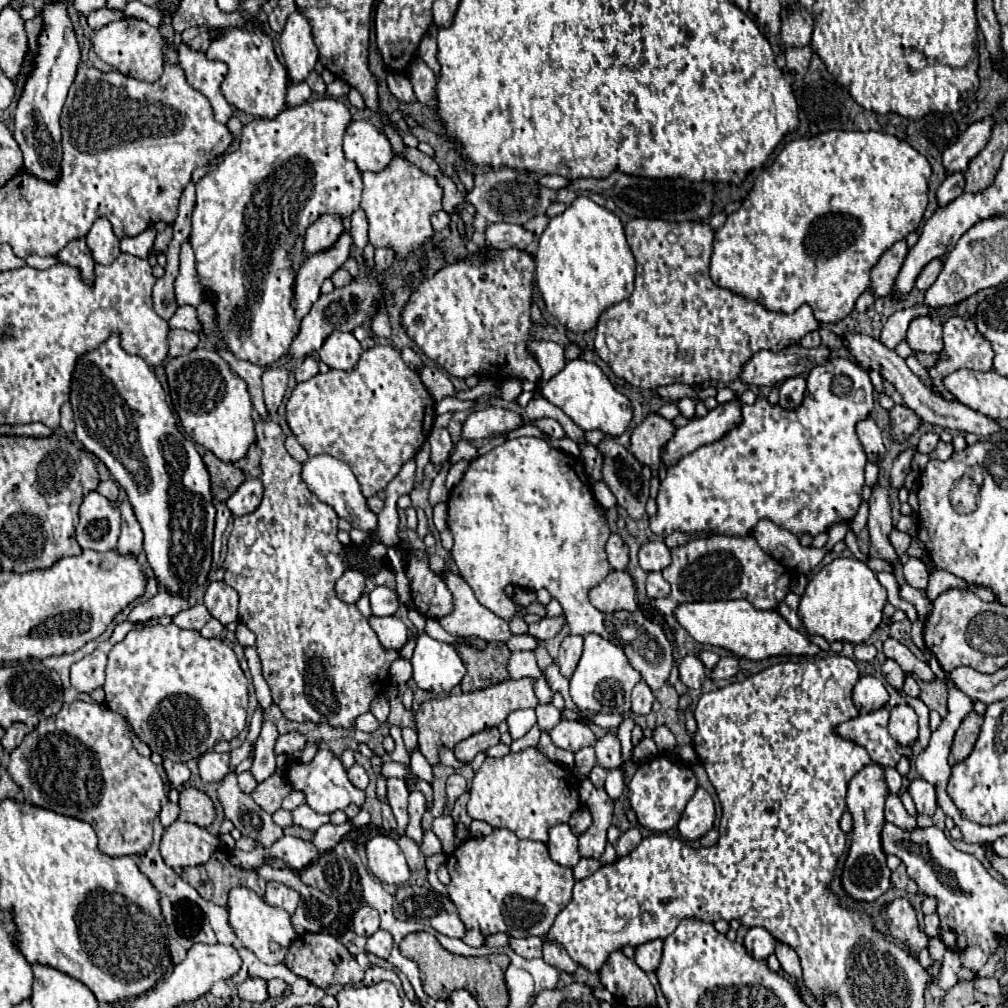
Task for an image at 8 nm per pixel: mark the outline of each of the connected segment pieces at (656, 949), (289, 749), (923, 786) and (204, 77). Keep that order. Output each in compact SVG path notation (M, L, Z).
M651 940L635 950L635 962L645 972L655 972L659 968L663 954L663 940Z
M289 732L277 738L275 754L293 754L305 746L305 736L299 732Z
M917 778L909 784L909 796L913 798L919 814L927 814L927 816L935 814L937 804L935 804L935 786L933 784L927 784L925 780Z
M185 44L179 46L179 66L187 74L187 82L211 102L215 120L227 124L233 114L233 108L219 92L219 84L227 74L227 66L223 62L207 60L203 52L193 52Z

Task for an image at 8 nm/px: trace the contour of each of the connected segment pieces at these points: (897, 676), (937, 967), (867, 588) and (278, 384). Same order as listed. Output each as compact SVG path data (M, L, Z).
M885 660L883 664L883 676L885 680L893 686L893 688L903 688L903 682L905 682L905 672L899 668L899 664L895 664L893 660Z
M939 936L929 940L929 956L931 956L931 966L927 966L927 972L931 974L939 974L941 972L941 964L943 964L943 954L945 954L945 944L939 940Z
M837 558L831 564L823 566L807 584L801 602L799 602L799 618L807 630L809 636L823 636L827 642L851 642L851 644L861 644L865 642L875 628L881 624L881 614L883 614L883 604L887 602L887 592L879 584L877 576L873 570L867 568L857 558Z
M267 368L263 372L263 392L265 392L265 406L269 414L275 414L279 404L283 402L287 390L289 374L285 368Z

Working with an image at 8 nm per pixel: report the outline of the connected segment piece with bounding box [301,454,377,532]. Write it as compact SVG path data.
M311 456L305 464L303 464L303 480L305 484L311 488L311 492L315 492L315 496L329 504L335 514L339 518L345 518L353 528L359 528L363 532L375 532L377 530L377 514L373 514L367 508L367 498L361 494L359 482L355 478L355 474L351 472L351 468L347 464L343 464L341 460L335 460L333 456Z

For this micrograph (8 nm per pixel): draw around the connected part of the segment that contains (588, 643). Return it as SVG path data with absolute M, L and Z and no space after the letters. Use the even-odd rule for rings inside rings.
M587 634L583 642L583 656L571 676L571 698L581 712L623 714L631 710L631 690L641 680L641 674L627 664L623 650L601 636Z

